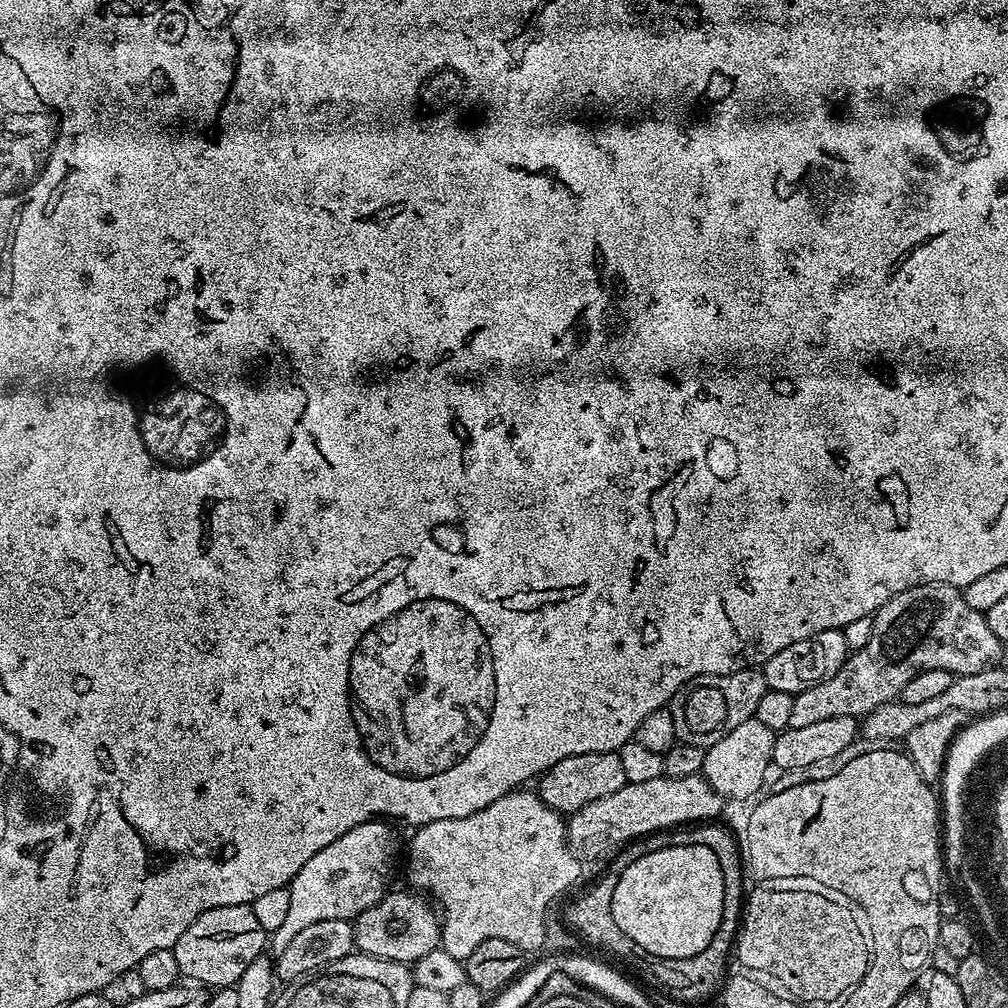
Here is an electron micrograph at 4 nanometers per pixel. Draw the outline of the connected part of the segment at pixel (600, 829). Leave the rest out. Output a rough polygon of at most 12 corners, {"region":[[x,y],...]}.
{"region":[[700,774],[626,783],[567,817],[568,847],[612,854],[711,821]]}

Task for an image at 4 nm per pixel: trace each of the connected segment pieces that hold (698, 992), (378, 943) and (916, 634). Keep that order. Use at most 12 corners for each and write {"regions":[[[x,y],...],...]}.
{"regions":[[[725,899],[710,946],[690,958],[644,958],[671,999],[717,995],[729,971],[742,904]],[[389,891],[352,920],[363,955],[412,966],[441,947],[419,891]],[[926,582],[872,616],[870,642],[794,696],[790,728],[863,718],[919,672],[993,667],[961,589]]]}

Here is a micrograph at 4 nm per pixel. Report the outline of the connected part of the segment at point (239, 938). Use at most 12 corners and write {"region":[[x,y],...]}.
{"region":[[218,906],[171,950],[181,977],[238,984],[265,955],[251,906]]}

